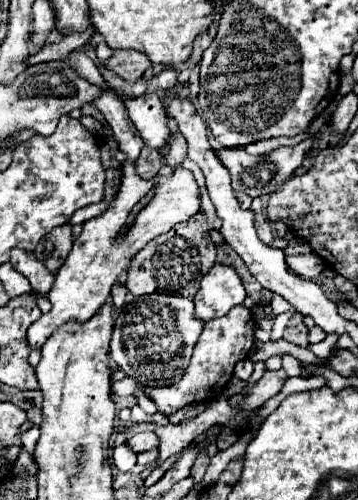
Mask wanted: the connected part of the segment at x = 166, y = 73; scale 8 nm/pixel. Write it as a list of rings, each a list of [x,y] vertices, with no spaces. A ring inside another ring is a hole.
[[[171,68],[161,70],[161,74],[157,76],[157,80],[159,80],[159,86],[161,86],[163,90],[173,90],[175,84],[177,84],[177,76],[175,76],[175,72],[173,72]]]

